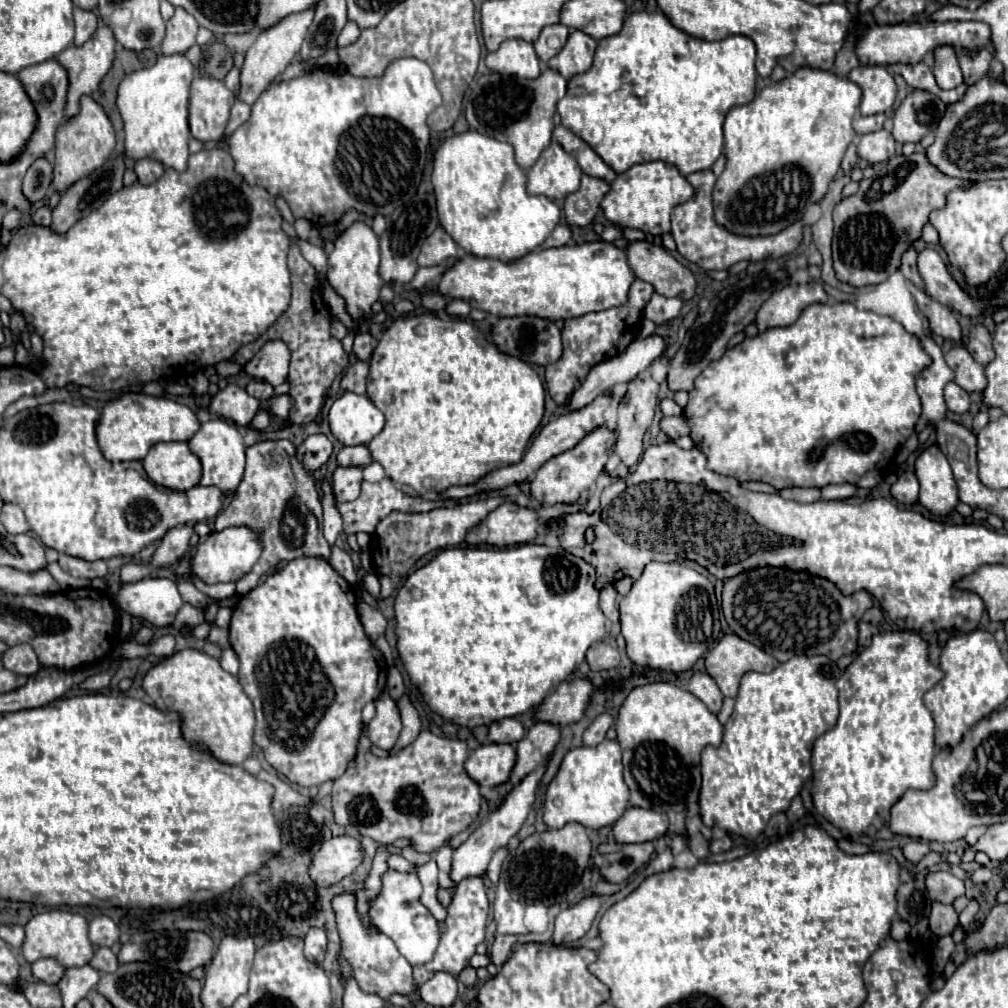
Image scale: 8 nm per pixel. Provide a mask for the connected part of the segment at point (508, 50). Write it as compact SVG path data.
M505 40L497 52L491 52L485 60L487 68L505 76L535 78L541 72L541 62L531 42Z

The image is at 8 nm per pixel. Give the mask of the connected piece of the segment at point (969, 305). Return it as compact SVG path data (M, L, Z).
M925 248L923 252L919 252L917 268L925 284L923 290L933 300L949 304L953 310L957 310L963 316L977 316L985 308L985 302L973 300L969 294L961 290L961 286L955 284L955 280L947 272L947 266L943 264L941 256L935 250Z

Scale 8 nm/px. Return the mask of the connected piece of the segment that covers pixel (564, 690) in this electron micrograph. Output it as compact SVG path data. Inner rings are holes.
M583 678L565 680L553 688L555 692L547 694L545 700L535 710L537 722L549 722L555 726L567 726L571 722L581 720L589 696L591 696L591 682Z

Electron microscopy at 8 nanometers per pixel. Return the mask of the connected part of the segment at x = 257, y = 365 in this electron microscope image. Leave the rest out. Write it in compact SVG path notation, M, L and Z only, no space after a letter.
M281 340L267 342L259 354L245 364L245 374L253 380L267 380L271 386L279 386L287 380L289 348Z

